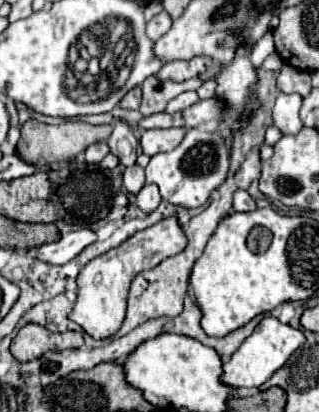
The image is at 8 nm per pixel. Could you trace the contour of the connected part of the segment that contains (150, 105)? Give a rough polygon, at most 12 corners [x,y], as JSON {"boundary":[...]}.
{"boundary":[[148,77],[142,83],[142,115],[162,113],[184,91],[196,91],[200,79],[184,83]]}

